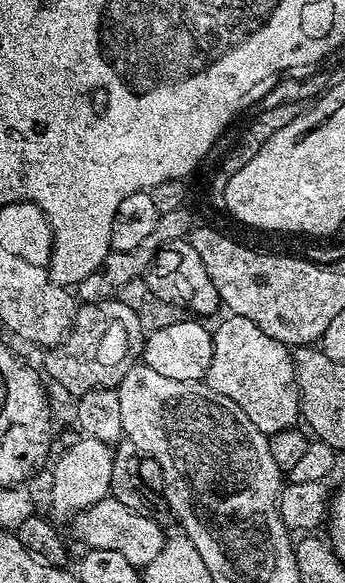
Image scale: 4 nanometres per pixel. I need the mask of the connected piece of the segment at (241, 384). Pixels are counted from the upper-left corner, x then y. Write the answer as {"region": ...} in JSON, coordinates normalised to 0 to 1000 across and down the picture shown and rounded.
{"region":[[[684,539],[658,542],[635,561],[620,561],[612,581],[617,617],[600,633],[600,662],[617,666],[617,672],[641,672],[641,679],[664,679],[664,686],[745,727],[757,743],[783,748],[846,736],[872,712],[855,617],[838,595],[791,583],[791,576],[768,576],[733,549]]]}

